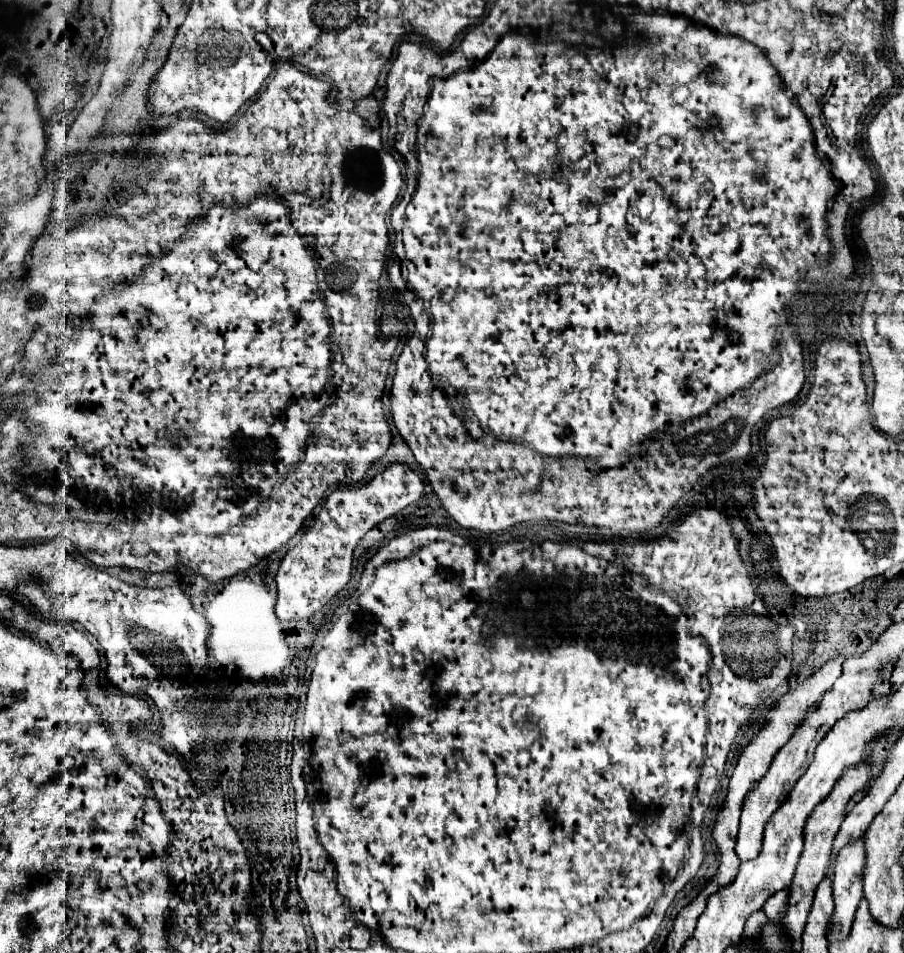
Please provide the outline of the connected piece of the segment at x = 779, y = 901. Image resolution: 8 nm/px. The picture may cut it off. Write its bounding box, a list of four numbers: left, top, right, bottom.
[764,889,788,921]

